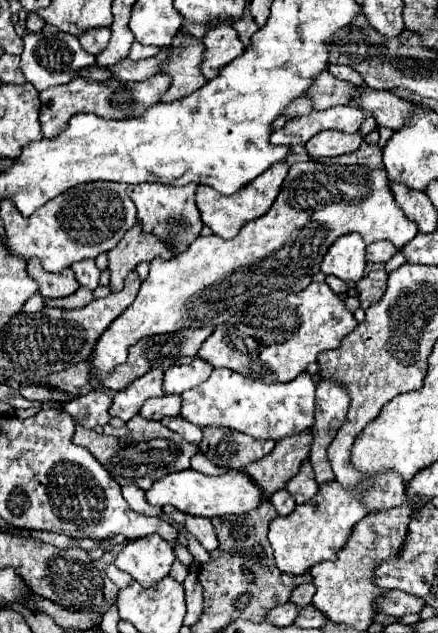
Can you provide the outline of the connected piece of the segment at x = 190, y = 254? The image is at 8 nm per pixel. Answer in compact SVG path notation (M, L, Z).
M310 160L292 164L272 208L264 216L248 222L238 236L230 240L224 240L214 234L200 236L182 256L170 260L156 258L150 262L150 274L142 282L136 300L98 338L90 354L92 358L90 378L96 382L96 386L102 386L102 380L110 376L110 372L116 366L126 362L128 348L146 336L170 334L184 328L208 328L208 326L214 328L226 322L236 312L248 308L250 304L264 304L268 300L278 300L286 298L292 292L300 292L312 282L312 276L320 272L322 258L334 244L334 240L350 232L360 234L366 244L388 240L396 248L402 248L418 234L418 228L394 204L394 196L390 192L384 170L374 170L370 174L370 168L366 166L338 166Z

